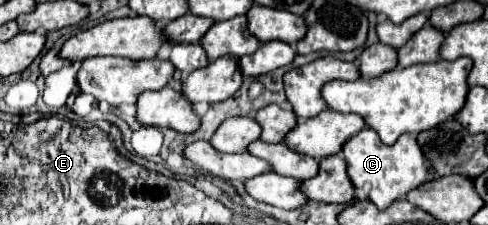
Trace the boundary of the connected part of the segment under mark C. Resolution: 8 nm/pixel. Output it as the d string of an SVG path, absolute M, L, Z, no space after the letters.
M365 127L365 131L359 131L357 135L353 135L353 139L345 141L343 157L347 161L347 175L349 175L351 183L357 189L367 185L369 187L367 199L373 201L379 209L389 207L393 201L403 199L407 191L415 189L417 185L425 183L427 179L435 177L435 173L429 171L429 165L423 159L423 153L417 145L415 135L401 135L401 139L397 139L397 143L385 145L373 129Z

